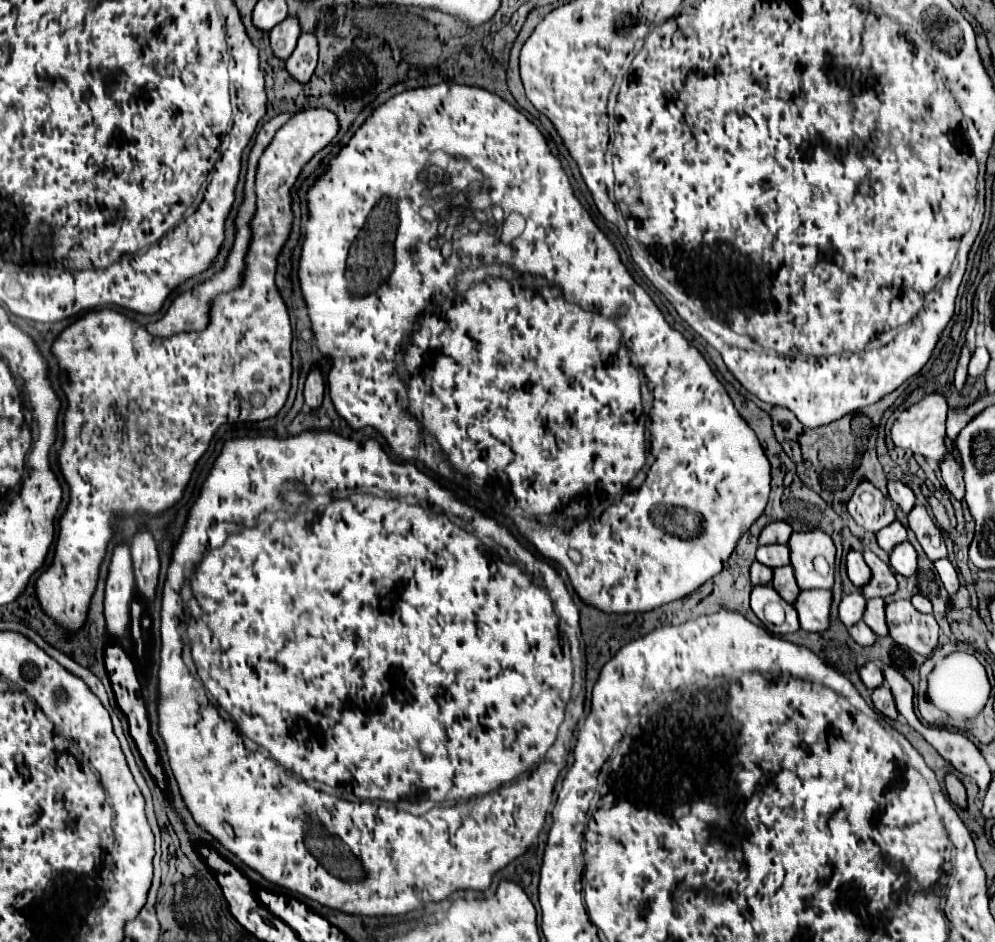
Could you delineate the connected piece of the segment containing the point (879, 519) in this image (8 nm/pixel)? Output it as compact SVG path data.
M860 482L848 502L848 512L868 532L878 532L896 520L892 500L870 482Z

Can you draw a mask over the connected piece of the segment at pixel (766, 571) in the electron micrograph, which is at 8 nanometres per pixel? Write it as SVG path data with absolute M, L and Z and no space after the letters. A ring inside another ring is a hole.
M754 562L750 566L750 578L752 578L752 584L770 584L772 582L772 568L760 564L760 562Z

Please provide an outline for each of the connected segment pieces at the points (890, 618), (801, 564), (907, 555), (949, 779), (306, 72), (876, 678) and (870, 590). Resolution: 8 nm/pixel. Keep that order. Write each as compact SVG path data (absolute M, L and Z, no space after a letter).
M896 600L886 606L886 622L890 636L914 650L914 634L930 634L930 614L918 612L910 600Z
M794 532L788 546L800 590L832 588L836 546L826 532Z
M906 540L902 542L900 546L896 546L892 552L890 552L890 564L892 568L902 574L902 576L912 576L918 568L918 554L914 550L914 546Z
M952 774L946 776L946 790L948 790L950 800L952 800L956 806L960 806L962 810L968 808L968 802L966 802L966 800L968 800L968 798L966 798L966 790L964 790L964 786L960 786L960 782L958 782L956 776L952 776Z
M302 34L298 38L296 50L286 60L286 70L296 82L306 84L314 74L316 60L318 60L318 42L316 42L316 38L312 38L312 34Z
M868 662L868 664L860 670L860 678L862 678L862 682L866 684L866 688L870 688L870 690L876 690L876 688L882 686L882 682L884 682L884 674L882 674L882 670L880 670L874 662Z
M864 550L864 560L872 570L872 580L862 588L862 594L866 600L870 598L886 598L896 592L898 582L888 564L884 564L872 550Z

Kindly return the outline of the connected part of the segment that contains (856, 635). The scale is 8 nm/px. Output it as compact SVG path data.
M858 622L850 628L850 636L860 644L860 646L872 646L876 642L876 634L864 624L864 622Z

